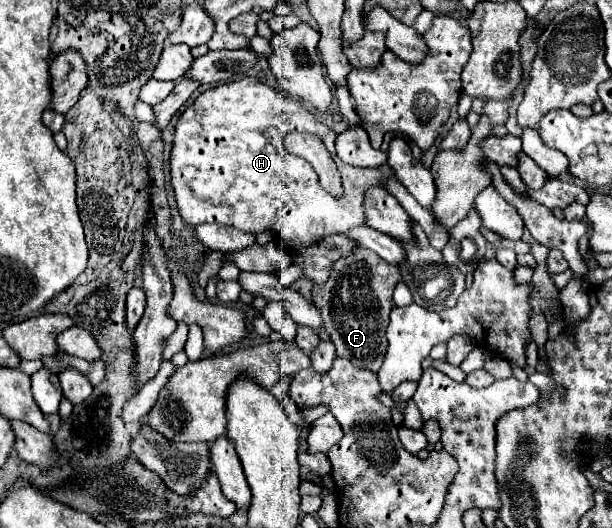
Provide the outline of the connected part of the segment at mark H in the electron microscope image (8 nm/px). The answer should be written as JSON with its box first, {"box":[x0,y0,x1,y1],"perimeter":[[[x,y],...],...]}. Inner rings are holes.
{"box":[170,77,392,249],"perimeter":[[[246,77],[240,81],[220,83],[214,89],[208,89],[196,97],[192,105],[184,109],[174,133],[174,147],[170,153],[170,173],[172,173],[172,187],[176,195],[178,209],[184,209],[184,221],[192,225],[204,223],[220,223],[232,225],[236,229],[248,233],[262,233],[264,229],[274,227],[278,241],[290,249],[308,247],[320,241],[324,235],[332,231],[348,231],[352,227],[366,225],[364,213],[364,193],[370,187],[384,187],[388,175],[392,175],[390,165],[380,165],[376,169],[360,169],[346,165],[334,149],[336,133],[320,123],[312,111],[304,107],[304,103],[296,99],[284,99],[280,93],[254,77]],[[290,131],[312,131],[316,137],[328,145],[328,151],[338,165],[344,185],[344,197],[334,199],[318,181],[316,171],[306,159],[292,155],[284,147],[284,137]]]}

